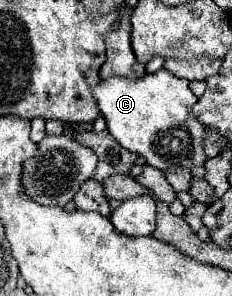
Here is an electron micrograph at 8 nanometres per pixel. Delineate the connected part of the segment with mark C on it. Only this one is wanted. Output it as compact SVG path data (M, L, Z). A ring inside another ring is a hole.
M161 69L147 73L141 79L105 79L93 89L93 93L113 139L121 147L141 155L147 165L161 171L169 171L171 167L183 167L189 171L193 165L205 165L205 127L193 115L197 97L189 89L187 79L175 77L167 69Z

